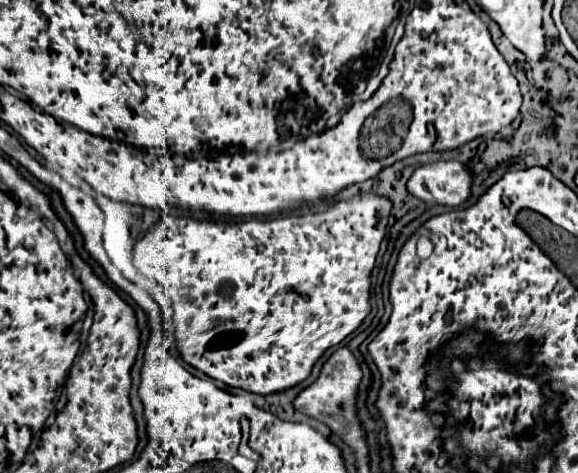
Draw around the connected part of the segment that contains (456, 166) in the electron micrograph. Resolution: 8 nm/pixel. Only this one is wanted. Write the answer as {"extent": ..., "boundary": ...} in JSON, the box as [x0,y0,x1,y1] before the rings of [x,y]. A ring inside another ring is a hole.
{"extent":[406,160,472,206],"boundary":[[[450,160],[416,168],[406,190],[426,204],[458,206],[470,196],[470,182],[472,178],[466,166]]]}

